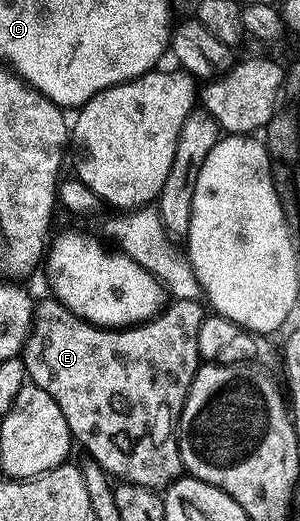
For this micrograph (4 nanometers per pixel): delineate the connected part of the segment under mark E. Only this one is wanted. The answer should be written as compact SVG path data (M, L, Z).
M54 297L36 307L30 338L24 348L29 382L35 383L64 413L73 442L87 451L89 458L118 481L141 487L162 489L183 474L176 428L182 407L200 366L197 338L204 318L203 304L197 299L171 302L157 317L145 323L111 329L89 323L74 315Z

